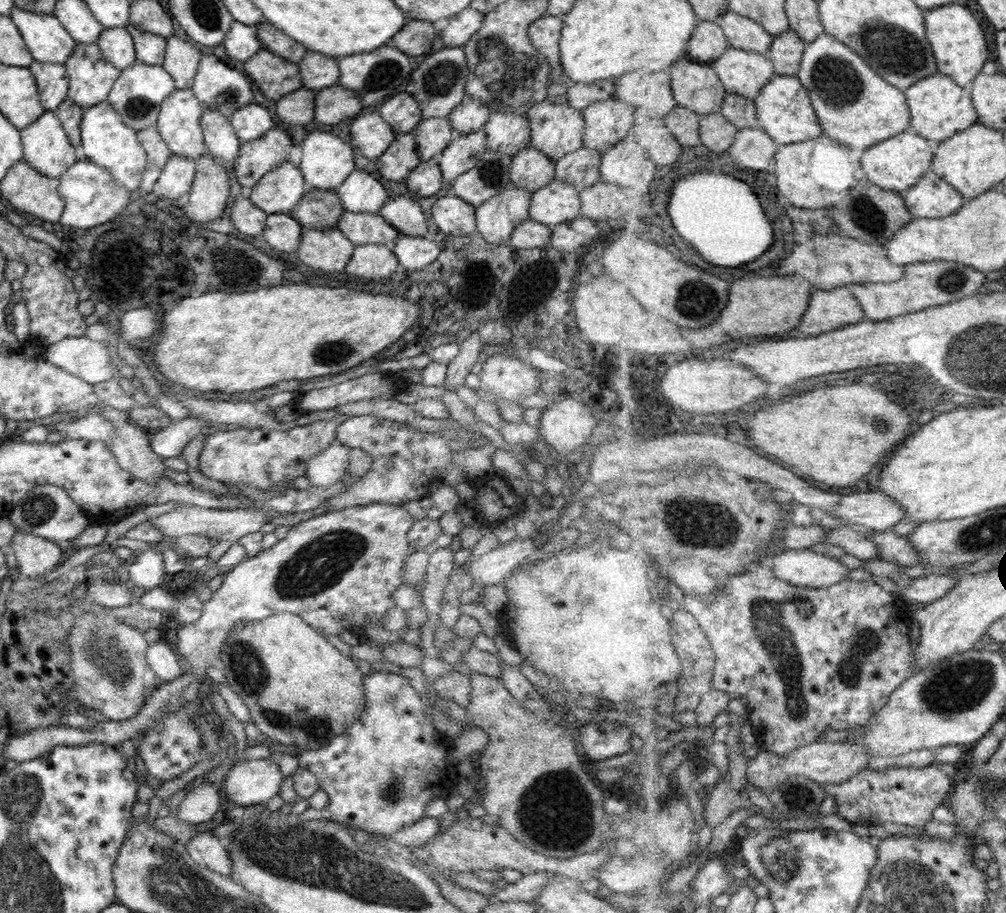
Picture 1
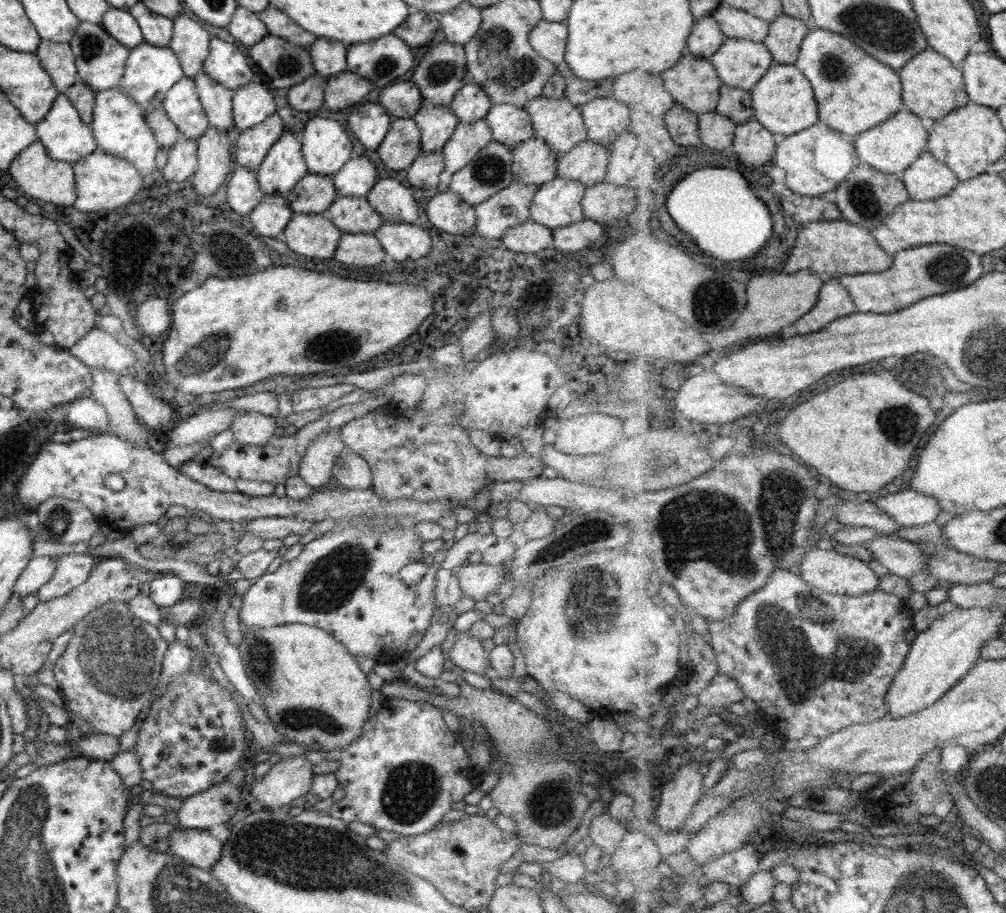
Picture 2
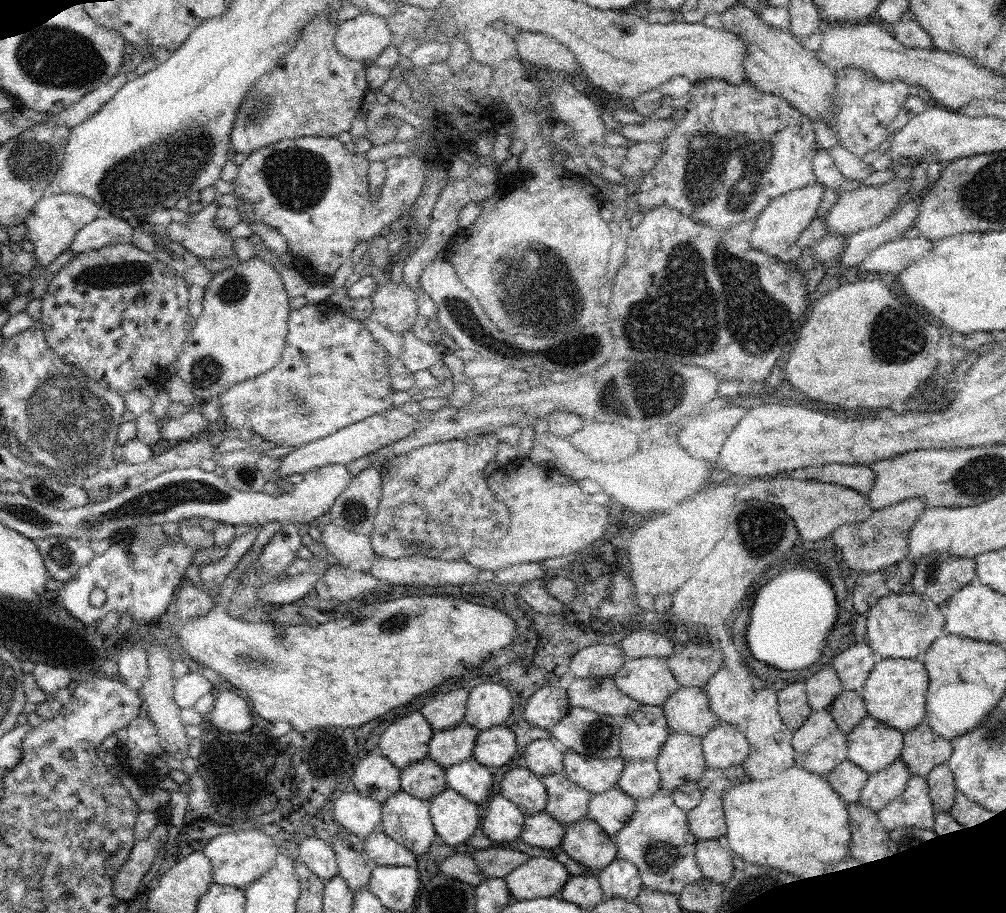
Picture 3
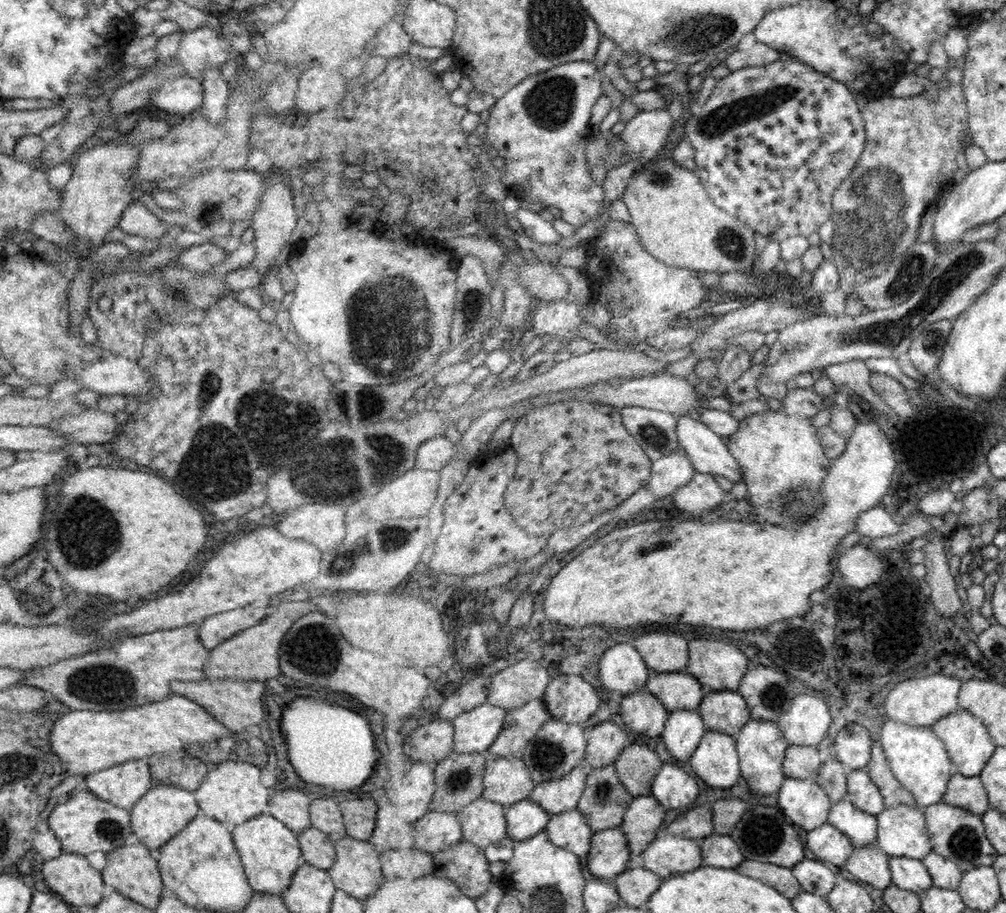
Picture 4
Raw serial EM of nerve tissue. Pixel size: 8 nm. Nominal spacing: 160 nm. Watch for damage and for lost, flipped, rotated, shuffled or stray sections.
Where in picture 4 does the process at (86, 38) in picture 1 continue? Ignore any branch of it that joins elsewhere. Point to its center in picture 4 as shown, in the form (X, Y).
(980, 888)

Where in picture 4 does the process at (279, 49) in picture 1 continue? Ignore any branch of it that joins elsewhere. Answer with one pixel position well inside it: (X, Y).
(782, 878)

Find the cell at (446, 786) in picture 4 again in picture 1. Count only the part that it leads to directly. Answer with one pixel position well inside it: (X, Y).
(582, 167)

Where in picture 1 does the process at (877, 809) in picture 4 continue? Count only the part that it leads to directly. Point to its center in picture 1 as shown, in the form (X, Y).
(179, 125)

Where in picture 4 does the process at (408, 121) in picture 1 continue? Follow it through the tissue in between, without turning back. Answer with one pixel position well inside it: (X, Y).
(641, 822)

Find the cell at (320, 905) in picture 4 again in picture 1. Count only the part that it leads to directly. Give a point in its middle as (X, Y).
(745, 74)

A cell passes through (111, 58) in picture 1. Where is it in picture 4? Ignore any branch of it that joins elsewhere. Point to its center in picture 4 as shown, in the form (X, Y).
(945, 873)

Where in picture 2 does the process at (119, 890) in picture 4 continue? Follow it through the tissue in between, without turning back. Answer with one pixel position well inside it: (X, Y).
(933, 87)

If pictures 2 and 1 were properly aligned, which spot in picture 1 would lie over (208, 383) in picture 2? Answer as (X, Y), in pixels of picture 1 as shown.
(206, 385)

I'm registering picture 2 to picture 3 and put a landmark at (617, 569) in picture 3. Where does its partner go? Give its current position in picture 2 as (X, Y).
(569, 310)

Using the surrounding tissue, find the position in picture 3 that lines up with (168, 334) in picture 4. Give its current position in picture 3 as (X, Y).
(739, 191)

